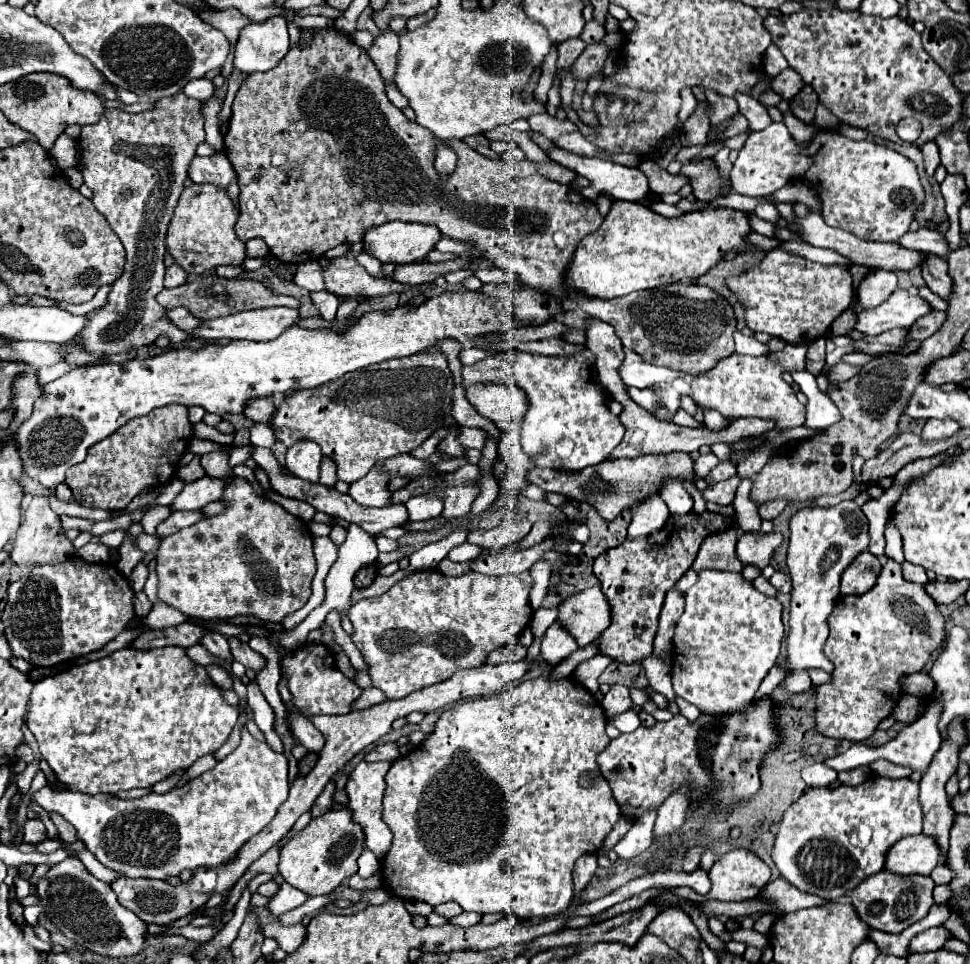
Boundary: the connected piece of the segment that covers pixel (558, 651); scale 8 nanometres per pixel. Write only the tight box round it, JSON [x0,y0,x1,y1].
[541,621,579,665]

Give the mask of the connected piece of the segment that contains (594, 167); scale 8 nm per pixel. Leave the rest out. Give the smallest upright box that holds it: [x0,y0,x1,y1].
[545,149,649,201]

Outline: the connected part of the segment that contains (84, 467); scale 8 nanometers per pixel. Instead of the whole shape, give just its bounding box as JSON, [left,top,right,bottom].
[65,405,193,509]

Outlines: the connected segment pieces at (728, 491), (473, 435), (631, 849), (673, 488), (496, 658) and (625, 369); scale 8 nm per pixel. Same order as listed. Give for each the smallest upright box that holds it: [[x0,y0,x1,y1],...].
[[703,475,739,505],[459,427,487,449],[613,811,657,859],[659,479,693,513],[487,643,527,665],[621,351,683,389]]

